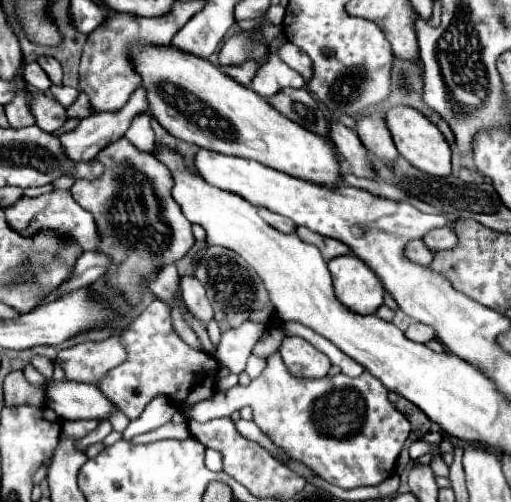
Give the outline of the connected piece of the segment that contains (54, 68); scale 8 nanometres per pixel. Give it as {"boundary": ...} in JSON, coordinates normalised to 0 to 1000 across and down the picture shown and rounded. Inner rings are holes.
{"boundary":[[[82,114],[82,118],[74,118],[74,125],[90,141],[90,149],[98,153],[98,161],[106,169],[121,169],[121,133],[117,133],[117,125],[110,118],[86,118]]]}

